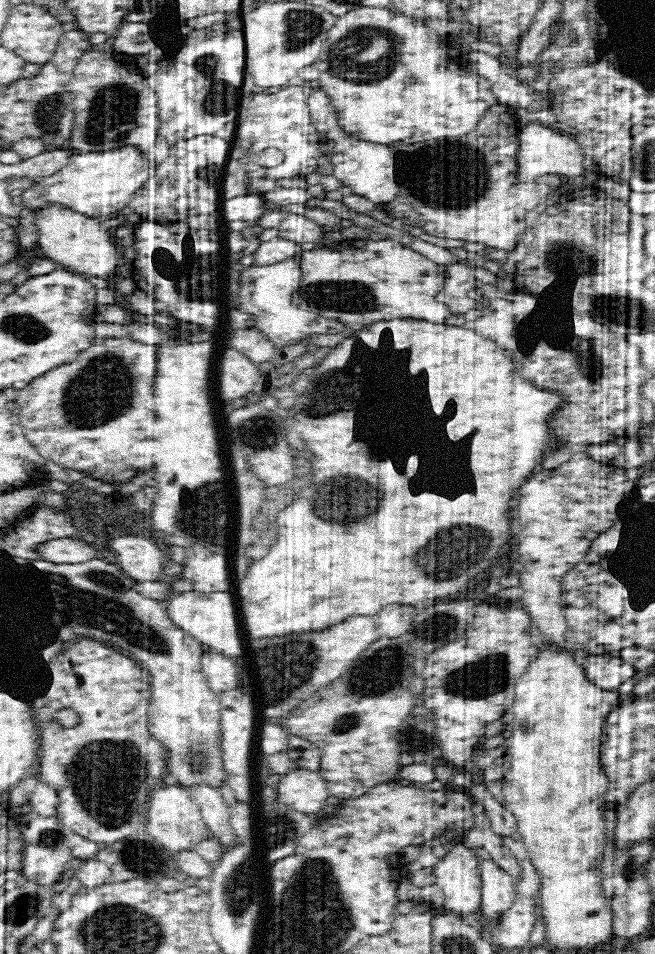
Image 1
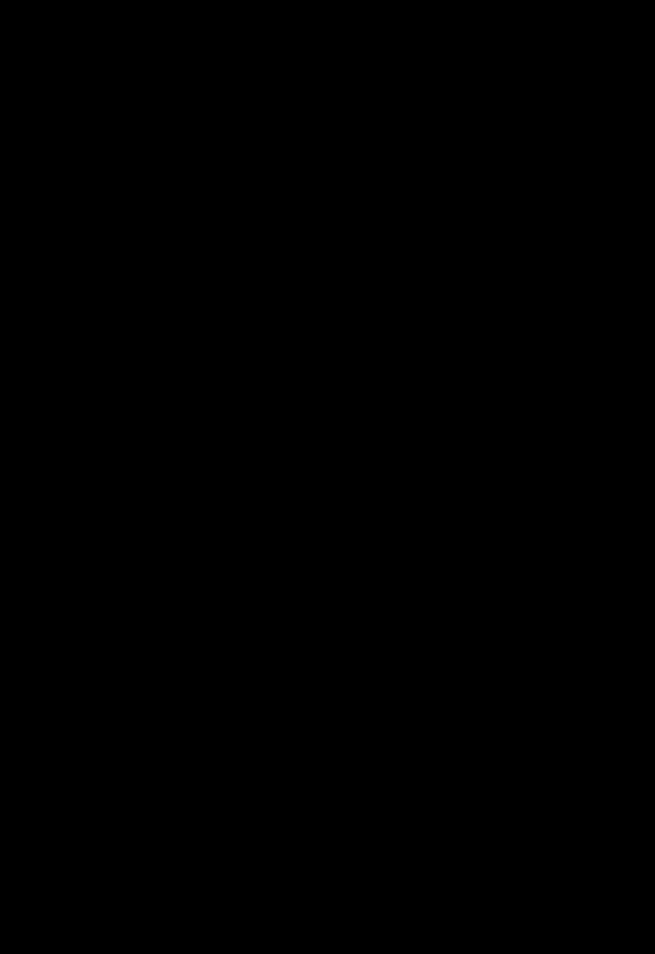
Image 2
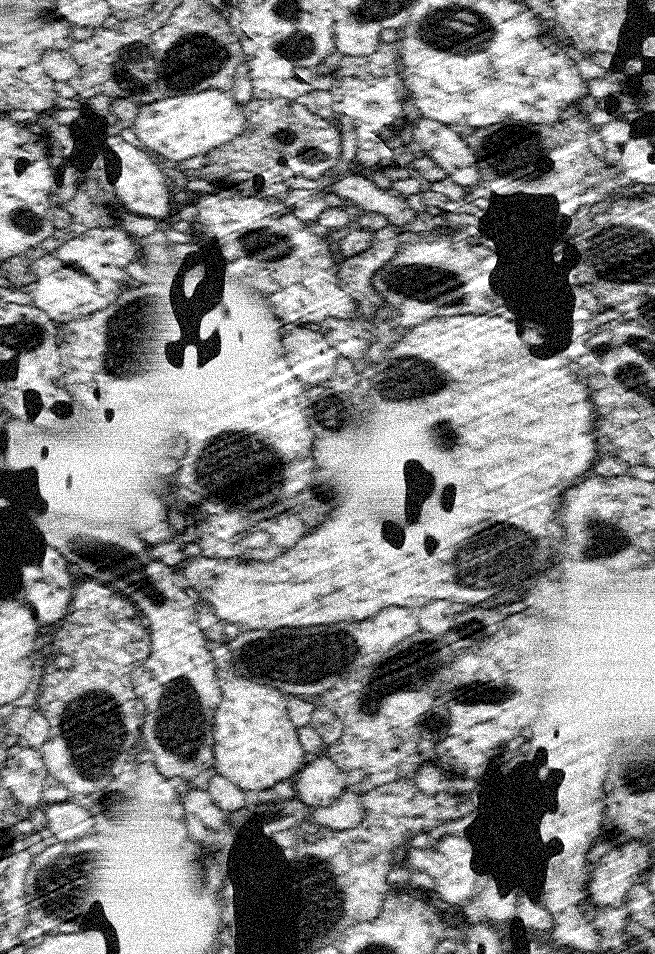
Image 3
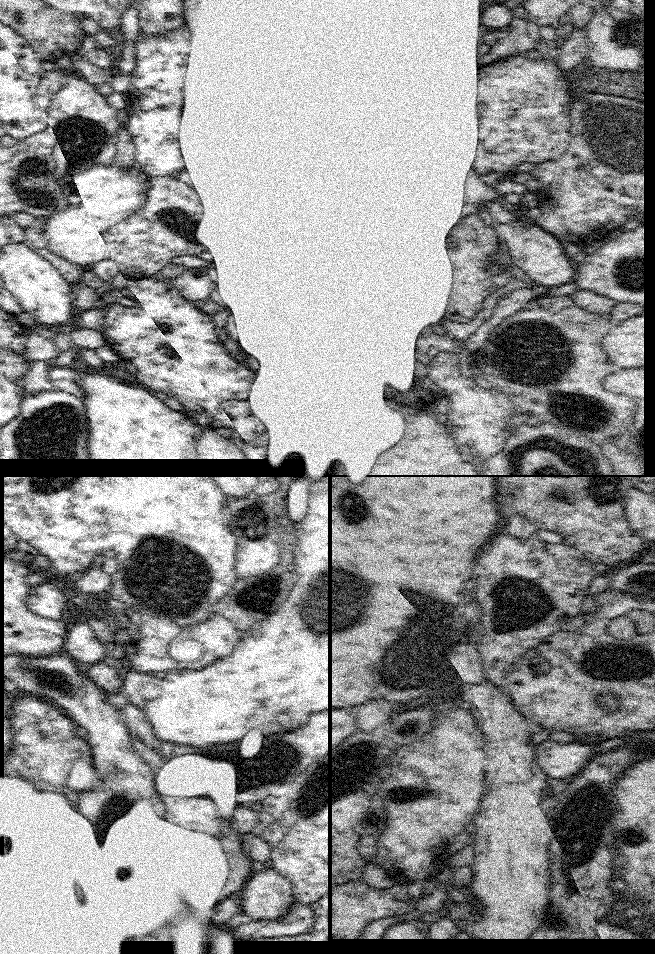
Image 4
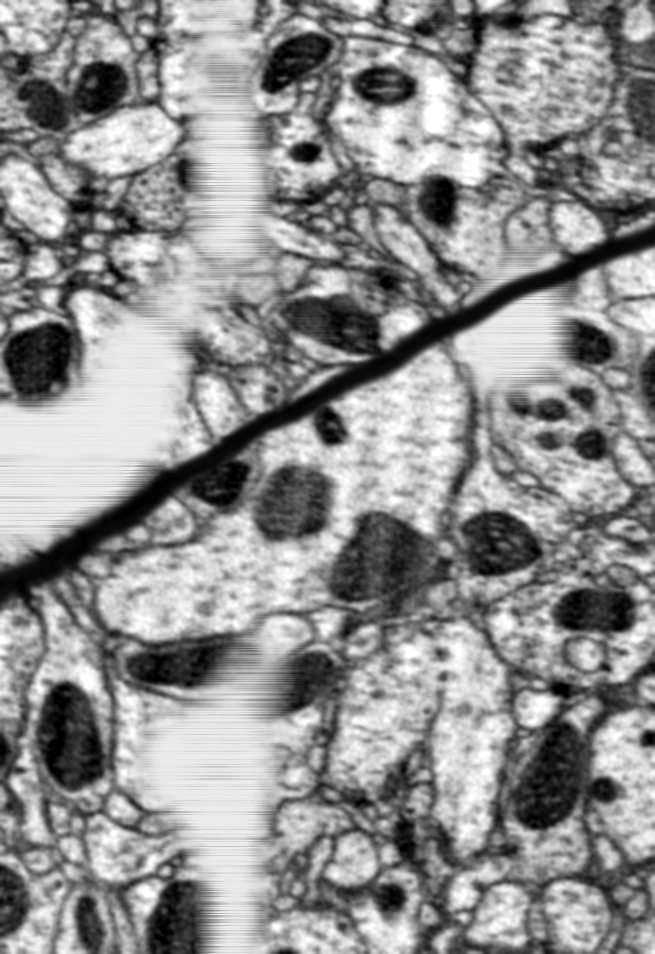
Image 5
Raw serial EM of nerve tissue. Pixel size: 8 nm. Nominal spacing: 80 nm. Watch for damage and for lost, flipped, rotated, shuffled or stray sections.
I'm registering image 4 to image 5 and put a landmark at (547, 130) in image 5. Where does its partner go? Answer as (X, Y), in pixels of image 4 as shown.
(513, 164)

